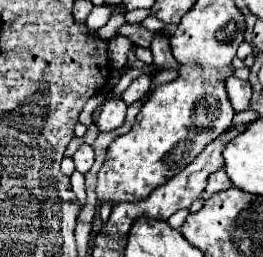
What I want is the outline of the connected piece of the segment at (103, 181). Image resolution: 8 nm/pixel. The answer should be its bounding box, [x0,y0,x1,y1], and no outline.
[98,65,234,205]

